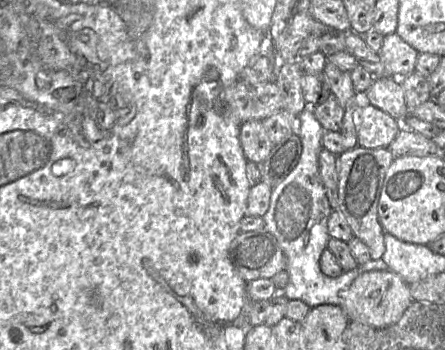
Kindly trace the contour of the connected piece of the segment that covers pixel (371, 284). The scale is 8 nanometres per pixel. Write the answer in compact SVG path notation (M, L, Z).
M374 270L359 275L347 290L339 293L340 307L349 321L357 321L374 328L386 328L397 323L413 302L409 285L390 270Z

